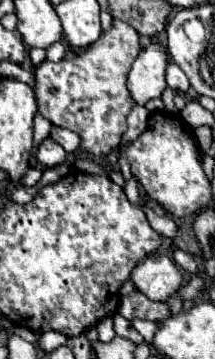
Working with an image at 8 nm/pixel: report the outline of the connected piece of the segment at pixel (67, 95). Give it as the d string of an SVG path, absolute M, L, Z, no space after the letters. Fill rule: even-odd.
M114 21L112 29L90 45L84 53L62 59L60 63L44 61L36 71L38 111L54 125L76 131L82 137L82 149L94 155L106 155L122 145L126 117L136 105L126 89L126 75L138 57L138 35L126 23Z

